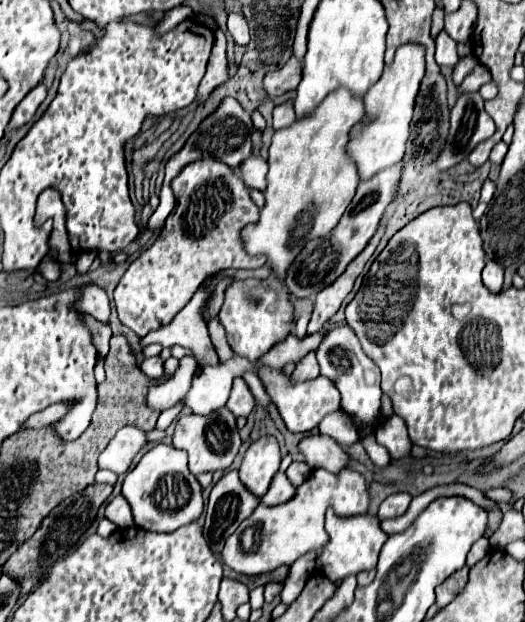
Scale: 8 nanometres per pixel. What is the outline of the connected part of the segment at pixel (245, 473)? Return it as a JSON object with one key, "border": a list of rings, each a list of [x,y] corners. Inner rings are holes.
{"border":[[[264,435],[248,447],[240,465],[240,479],[256,497],[262,497],[268,491],[268,485],[280,467],[280,459],[278,441],[272,435]]]}

